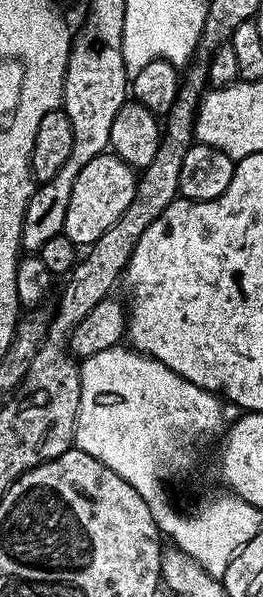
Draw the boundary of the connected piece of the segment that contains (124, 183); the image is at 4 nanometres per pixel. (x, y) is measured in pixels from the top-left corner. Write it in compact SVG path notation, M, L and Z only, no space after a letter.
M104 153L93 157L81 173L77 173L77 181L73 181L73 193L69 197L69 210L65 212L63 234L77 245L90 245L109 229L129 209L135 192L136 168L131 167L124 159L114 153Z

